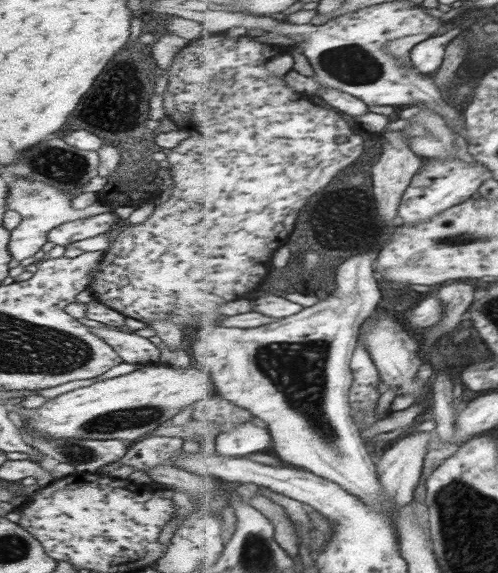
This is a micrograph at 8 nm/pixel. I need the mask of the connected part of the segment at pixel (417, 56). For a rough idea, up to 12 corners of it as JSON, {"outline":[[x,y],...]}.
{"outline":[[459,25],[419,42],[410,53],[424,74],[443,65],[447,46],[465,30]]}

